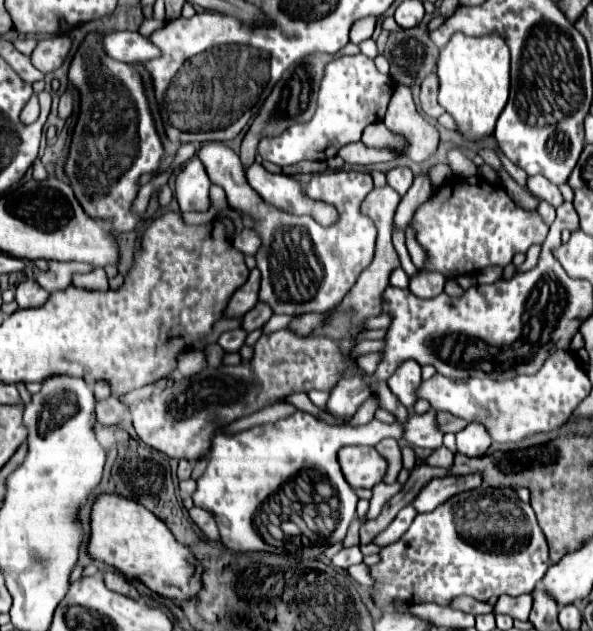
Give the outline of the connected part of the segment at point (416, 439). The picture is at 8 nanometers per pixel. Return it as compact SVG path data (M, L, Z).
M428 410L426 414L416 414L412 412L408 420L402 424L404 428L404 440L410 446L420 446L420 448L440 448L442 446L442 432L434 430L434 410Z

